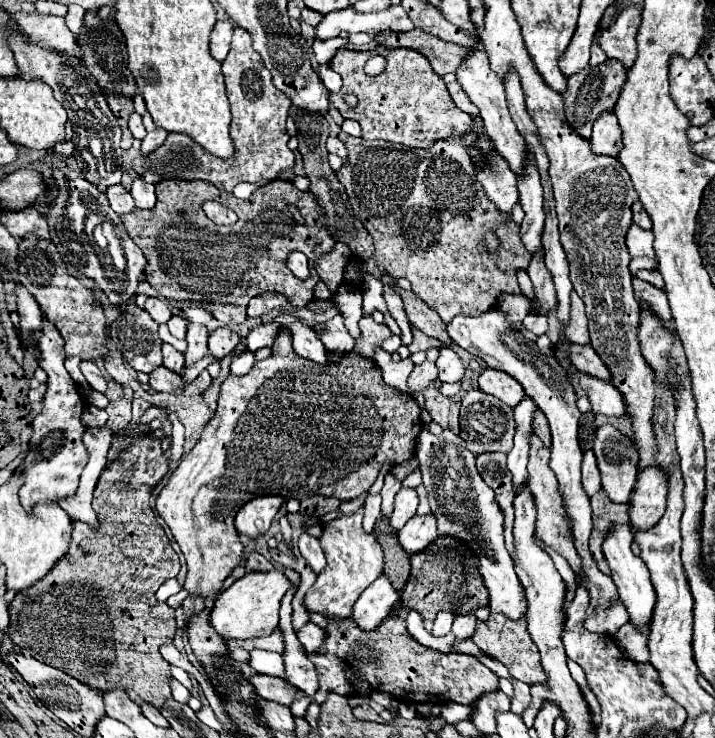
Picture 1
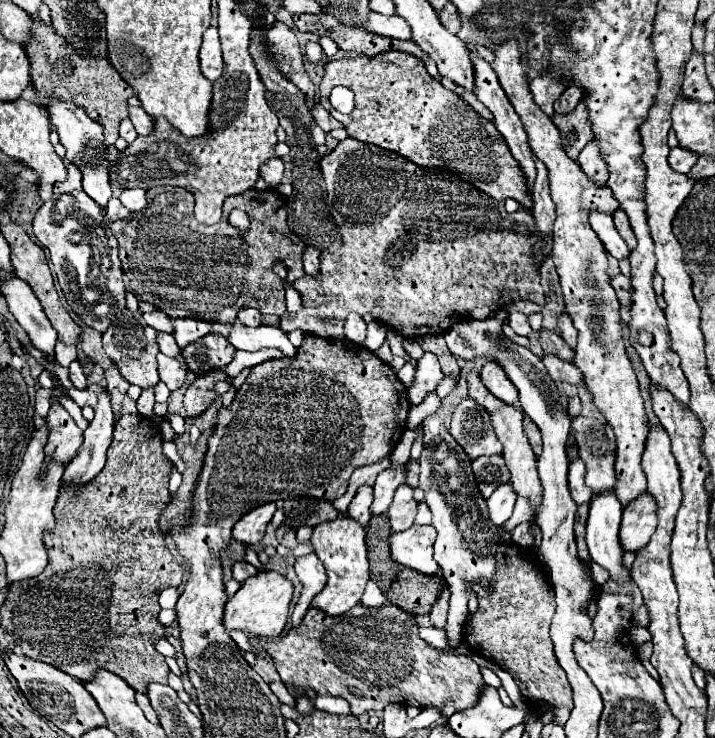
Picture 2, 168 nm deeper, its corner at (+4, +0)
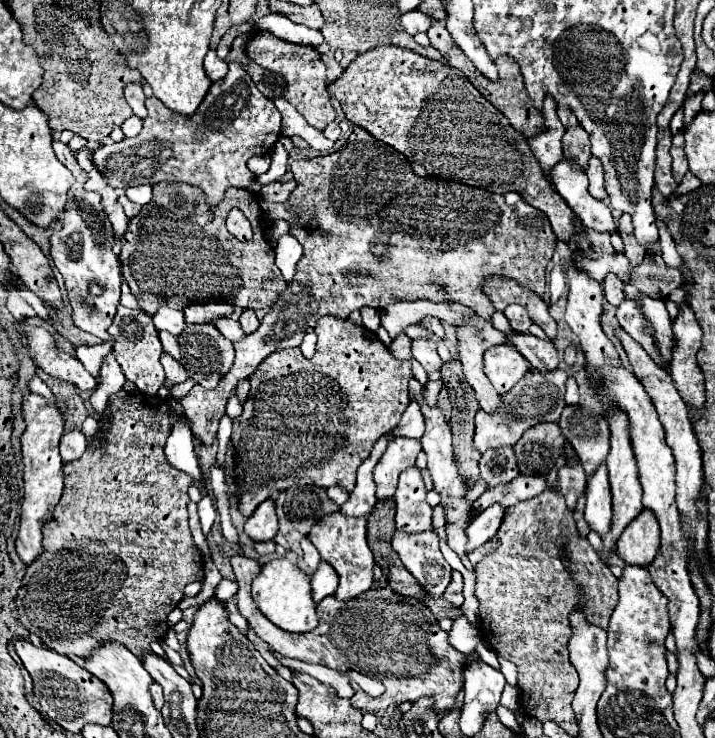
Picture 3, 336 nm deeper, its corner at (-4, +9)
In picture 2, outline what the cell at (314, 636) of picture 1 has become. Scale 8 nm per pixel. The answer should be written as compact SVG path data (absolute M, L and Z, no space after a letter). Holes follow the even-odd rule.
M315 553L299 557L295 563L295 573L303 585L301 597L293 609L293 615L291 615L291 623L297 627L303 621L307 609L311 607L313 597L317 597L317 593L323 591L323 587L327 583L327 575L325 575L323 563L317 559Z

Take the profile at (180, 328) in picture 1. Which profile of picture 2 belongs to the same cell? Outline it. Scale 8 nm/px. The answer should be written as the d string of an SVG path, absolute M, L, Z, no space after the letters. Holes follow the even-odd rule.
M157 333L157 345L159 345L159 351L165 353L165 355L171 355L171 357L177 357L179 355L179 347L175 343L175 337L169 335L169 333Z

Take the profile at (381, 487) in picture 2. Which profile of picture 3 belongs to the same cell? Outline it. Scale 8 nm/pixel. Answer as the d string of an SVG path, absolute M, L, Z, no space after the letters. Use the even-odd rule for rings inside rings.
M393 438L375 466L375 484L377 498L389 500L395 494L397 478L405 468L415 466L415 458L421 452L421 442L413 438Z

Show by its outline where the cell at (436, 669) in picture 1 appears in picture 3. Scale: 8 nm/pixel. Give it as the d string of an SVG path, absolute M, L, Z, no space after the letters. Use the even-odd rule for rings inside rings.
M243 554L231 558L235 578L239 582L237 608L247 618L255 634L269 644L271 650L295 658L301 662L313 662L337 672L357 670L371 678L383 682L385 692L381 698L367 696L357 684L351 684L355 694L351 704L361 710L379 712L389 706L399 706L407 700L415 702L419 698L433 698L433 710L437 714L449 712L455 708L457 694L463 690L463 670L471 658L477 658L475 652L461 654L449 644L447 632L443 632L433 616L433 612L415 598L405 598L391 588L371 588L359 594L353 600L337 600L333 596L323 598L317 604L317 628L305 634L289 634L273 626L251 600L251 580L259 574L261 566L257 560L251 560Z

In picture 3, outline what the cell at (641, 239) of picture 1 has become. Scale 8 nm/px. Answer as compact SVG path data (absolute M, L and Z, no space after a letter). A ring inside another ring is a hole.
M565 160L553 168L553 182L557 192L565 198L565 202L579 214L581 222L589 230L615 234L617 224L613 220L611 208L589 194L589 180L585 172L573 170Z

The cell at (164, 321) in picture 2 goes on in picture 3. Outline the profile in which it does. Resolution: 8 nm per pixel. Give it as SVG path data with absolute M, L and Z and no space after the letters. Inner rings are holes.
M161 306L153 314L153 324L157 326L157 330L167 330L167 332L179 336L183 332L183 328L185 328L183 312L181 310L173 310L169 306Z

